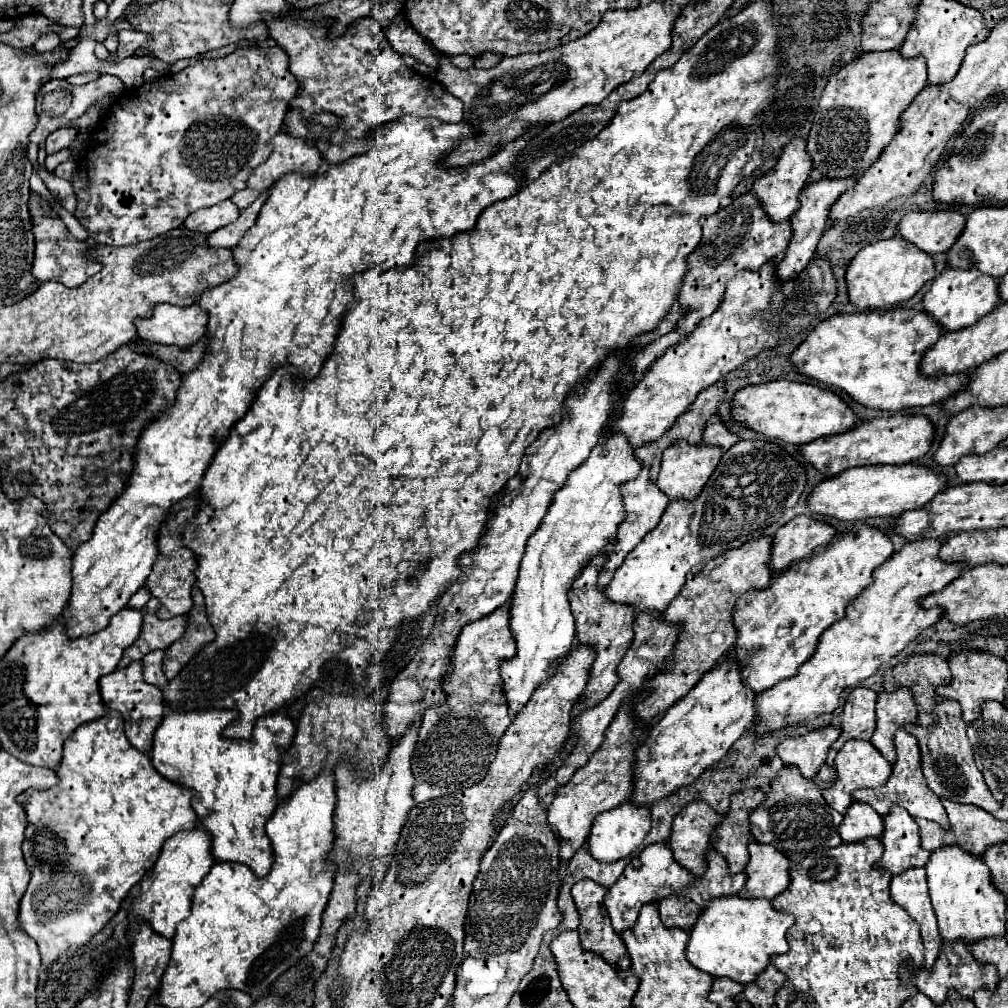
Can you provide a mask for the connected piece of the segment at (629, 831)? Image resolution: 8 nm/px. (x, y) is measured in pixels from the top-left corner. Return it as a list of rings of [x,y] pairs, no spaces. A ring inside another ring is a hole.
[[[620,804],[618,808],[596,816],[588,836],[588,850],[596,862],[612,864],[636,852],[648,832],[650,832],[650,812],[642,812],[642,808],[634,808],[634,804]]]

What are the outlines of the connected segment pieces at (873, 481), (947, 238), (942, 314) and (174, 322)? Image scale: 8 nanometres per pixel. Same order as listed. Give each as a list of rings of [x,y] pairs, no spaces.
[[[916,464],[904,466],[858,466],[848,468],[838,476],[826,478],[812,488],[806,504],[808,510],[836,520],[866,520],[878,516],[900,516],[906,510],[916,510],[930,502],[946,488],[946,476]]]
[[[910,212],[898,224],[898,236],[926,254],[946,252],[964,228],[966,218],[960,212]]]
[[[946,268],[930,286],[922,298],[922,308],[944,330],[954,332],[976,324],[990,314],[998,304],[998,282],[990,276],[982,276],[978,270],[950,270]]]
[[[158,304],[150,318],[136,320],[136,330],[142,340],[154,342],[154,344],[164,344],[164,346],[186,348],[186,346],[196,344],[206,334],[206,324],[208,324],[208,314],[198,304],[192,304],[186,308],[172,306],[172,304]]]

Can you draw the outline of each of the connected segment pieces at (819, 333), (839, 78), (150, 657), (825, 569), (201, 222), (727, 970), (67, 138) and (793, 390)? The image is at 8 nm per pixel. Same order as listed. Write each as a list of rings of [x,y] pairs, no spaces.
[[[896,308],[896,310],[872,310],[872,312],[858,312],[858,314],[836,314],[820,322],[808,338],[792,352],[790,364],[798,374],[804,374],[812,380],[818,380],[826,386],[834,386],[844,390],[854,402],[866,406],[866,408],[876,408],[876,410],[890,410],[898,412],[904,408],[912,406],[930,406],[942,400],[942,396],[950,396],[962,380],[966,380],[968,374],[964,376],[936,376],[936,378],[926,378],[920,374],[920,358],[922,354],[936,344],[936,340],[942,336],[942,328],[934,324],[934,320],[926,318],[922,310],[906,310],[906,308]]]
[[[894,50],[866,52],[836,72],[820,98],[810,128],[812,166],[824,178],[848,178],[862,174],[892,140],[900,114],[926,86],[926,64],[902,60]]]
[[[154,650],[150,654],[144,656],[144,680],[148,680],[150,684],[158,686],[158,688],[166,688],[168,686],[168,678],[162,672],[162,658],[164,652],[162,650]]]
[[[858,522],[836,542],[816,548],[810,558],[776,574],[764,590],[742,594],[732,616],[738,638],[728,650],[726,660],[738,666],[744,684],[756,694],[794,676],[794,672],[814,654],[820,634],[844,618],[848,604],[872,584],[872,572],[890,556],[890,538],[880,530]]]
[[[226,198],[226,200],[218,202],[216,206],[192,212],[186,218],[184,226],[190,230],[204,230],[210,234],[210,232],[234,222],[238,216],[240,216],[240,208],[232,202],[232,198]]]
[[[738,896],[710,900],[706,912],[690,930],[686,956],[692,966],[714,978],[730,978],[746,986],[768,968],[774,954],[788,952],[786,932],[792,924],[794,916],[774,910],[768,900],[742,900]]]
[[[64,126],[56,132],[52,132],[48,138],[46,138],[46,152],[48,154],[54,154],[62,148],[68,148],[78,136],[78,128],[76,126]]]
[[[776,380],[738,390],[732,400],[732,418],[744,428],[788,444],[806,444],[828,434],[842,434],[856,424],[852,408],[848,408],[848,404],[832,390],[788,380]]]

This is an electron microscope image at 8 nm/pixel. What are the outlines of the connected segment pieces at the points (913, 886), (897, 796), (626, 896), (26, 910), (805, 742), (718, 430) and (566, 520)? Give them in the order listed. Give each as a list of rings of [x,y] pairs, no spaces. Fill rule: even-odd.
[[[910,868],[890,882],[890,896],[896,904],[906,908],[914,920],[920,924],[920,936],[926,950],[926,970],[934,970],[934,964],[942,952],[942,938],[938,936],[936,916],[928,898],[926,886],[926,870],[924,868]]]
[[[900,728],[896,738],[894,738],[894,744],[896,744],[898,756],[896,756],[896,762],[892,766],[890,782],[886,782],[886,786],[878,788],[878,790],[858,790],[858,792],[854,792],[854,800],[870,804],[880,816],[886,816],[890,812],[890,806],[898,804],[898,806],[906,808],[912,814],[912,818],[932,820],[932,822],[938,822],[942,828],[950,828],[950,822],[948,822],[948,816],[946,816],[946,810],[944,810],[940,798],[934,796],[934,792],[930,792],[930,788],[926,788],[916,738],[912,734],[908,734],[904,728]]]
[[[652,844],[652,846],[646,846],[622,872],[620,880],[616,880],[614,886],[608,888],[606,892],[606,898],[604,898],[604,906],[608,910],[608,916],[612,920],[612,928],[616,934],[622,934],[624,930],[628,928],[634,928],[636,920],[638,920],[638,914],[640,914],[640,908],[644,904],[656,904],[660,902],[664,896],[672,896],[672,894],[682,894],[686,892],[692,884],[696,882],[694,876],[690,876],[690,872],[686,872],[686,868],[682,868],[668,844]]]
[[[108,716],[88,722],[64,742],[64,756],[58,766],[60,782],[54,788],[30,788],[18,796],[28,816],[22,852],[32,872],[30,884],[20,900],[18,924],[38,944],[42,956],[40,986],[62,952],[86,944],[116,914],[128,890],[142,880],[144,872],[160,856],[164,840],[180,830],[194,828],[198,820],[190,804],[192,792],[178,782],[162,778],[152,766],[150,756],[128,742],[124,728],[108,730],[106,722]]]
[[[826,726],[800,738],[786,738],[782,744],[778,744],[778,750],[782,750],[782,756],[790,756],[790,762],[800,768],[804,778],[812,780],[826,762],[828,750],[832,742],[838,740],[838,736],[840,728]]]
[[[712,416],[708,420],[708,424],[704,426],[702,432],[702,444],[710,444],[710,446],[720,446],[722,450],[732,448],[738,442],[738,436],[734,436],[732,432],[728,432],[722,422],[718,420],[718,416]]]
[[[614,434],[594,446],[588,460],[582,462],[572,474],[570,480],[554,494],[554,504],[550,506],[550,512],[546,512],[546,520],[542,520],[542,528],[530,536],[526,544],[526,554],[520,564],[520,574],[516,582],[516,590],[512,594],[512,606],[510,606],[510,630],[516,640],[516,656],[512,660],[506,660],[502,664],[502,680],[506,688],[506,700],[508,708],[512,712],[518,712],[528,698],[532,696],[534,688],[554,676],[558,664],[572,652],[572,646],[576,644],[576,632],[574,632],[574,616],[570,612],[568,604],[568,590],[572,582],[582,574],[582,570],[588,566],[588,562],[602,552],[602,548],[610,542],[614,536],[618,524],[624,520],[622,516],[622,498],[618,496],[618,484],[634,478],[640,472],[638,460],[634,460],[634,450],[626,442],[622,434]]]

